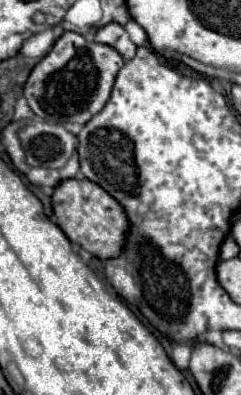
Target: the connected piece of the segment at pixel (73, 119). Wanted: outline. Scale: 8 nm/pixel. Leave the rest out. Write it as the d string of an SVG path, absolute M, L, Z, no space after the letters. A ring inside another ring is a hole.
M64 31L52 51L30 71L24 97L32 113L50 123L86 123L106 105L116 73L122 69L122 55L104 43L88 41L84 35Z

